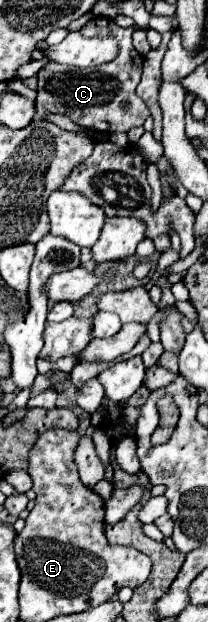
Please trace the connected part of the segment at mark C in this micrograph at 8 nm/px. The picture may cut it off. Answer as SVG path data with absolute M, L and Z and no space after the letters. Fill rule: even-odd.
M96 18L84 26L84 34L88 38L94 36L112 36L118 40L118 56L112 62L94 66L94 70L74 70L58 62L48 62L38 72L38 98L36 98L36 118L44 118L46 112L60 112L72 118L72 122L90 128L94 132L112 134L112 132L128 132L130 128L142 126L148 118L148 108L142 98L136 96L136 86L142 74L142 56L132 46L132 32L134 28L120 28L114 20ZM122 102L130 106L124 108Z

